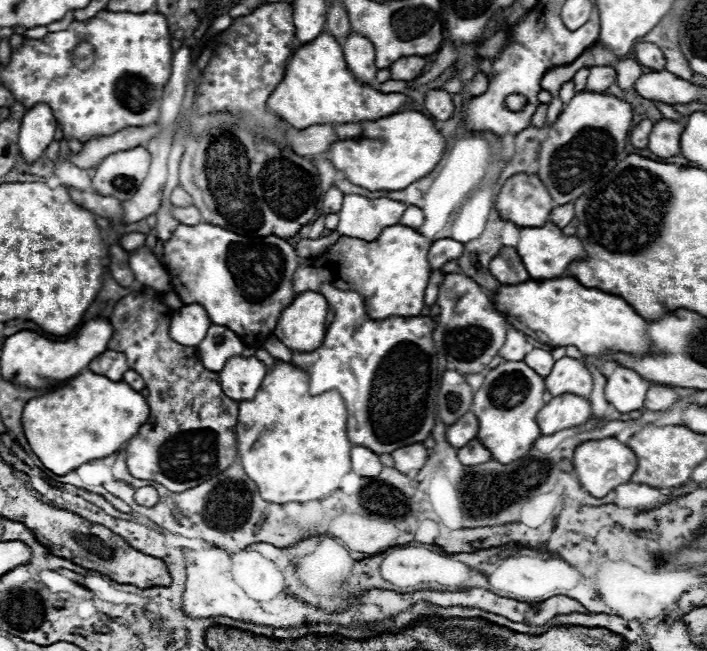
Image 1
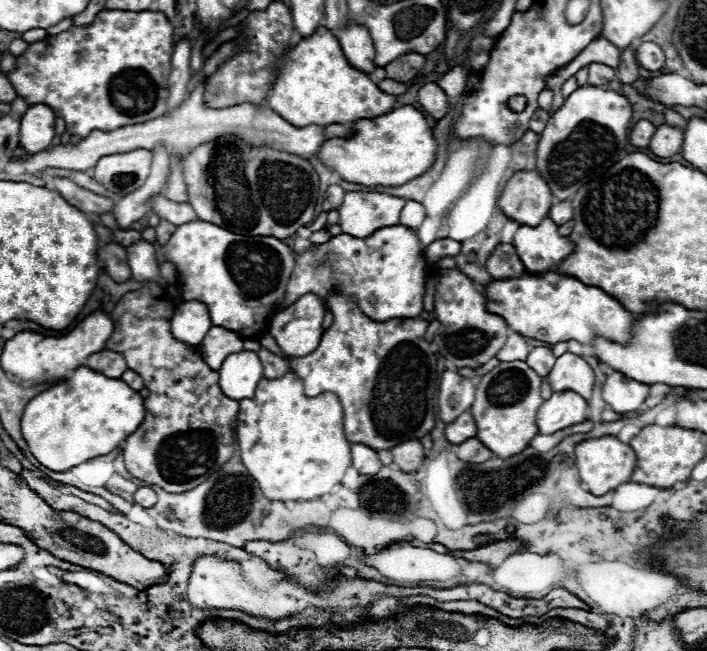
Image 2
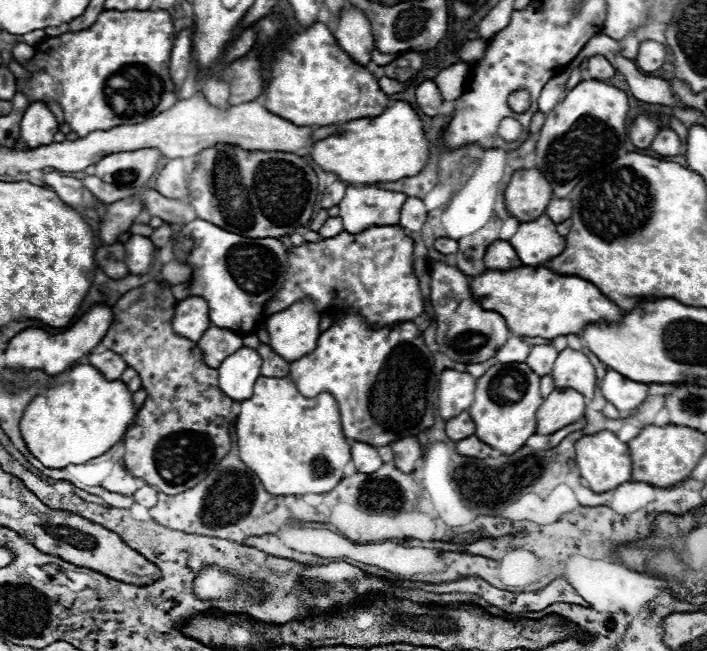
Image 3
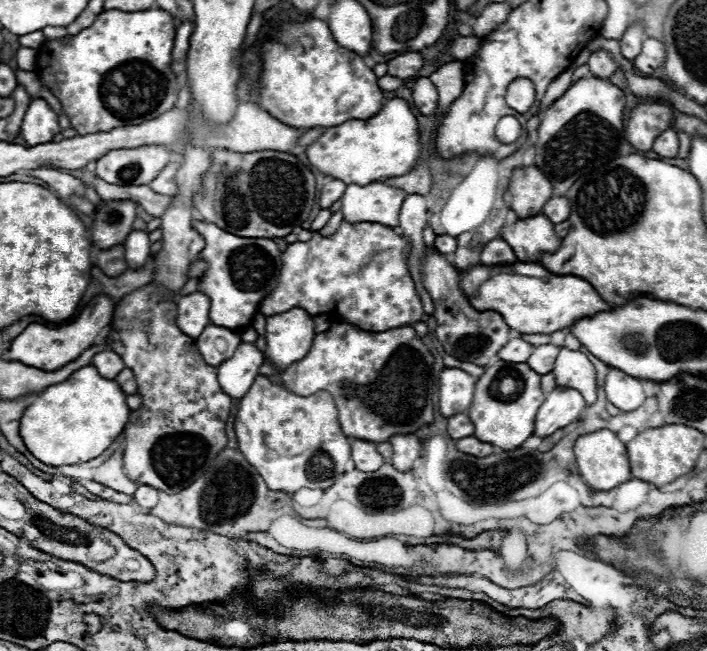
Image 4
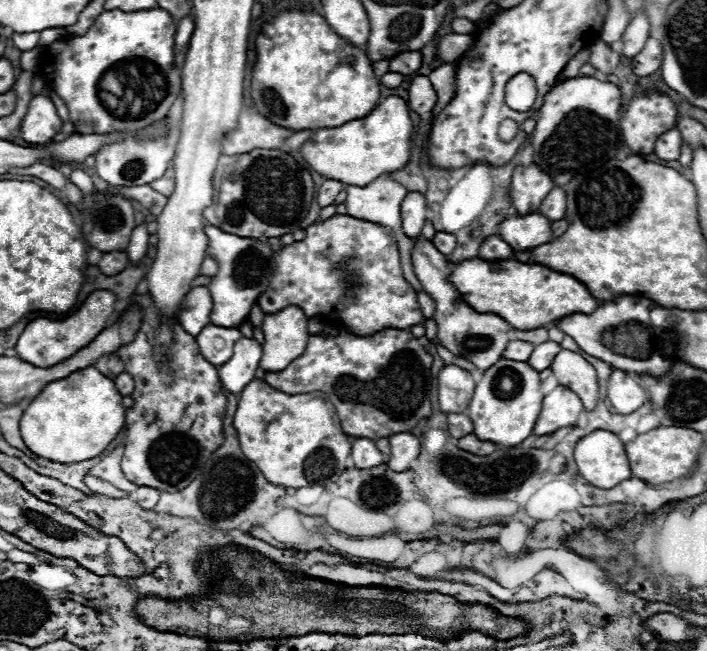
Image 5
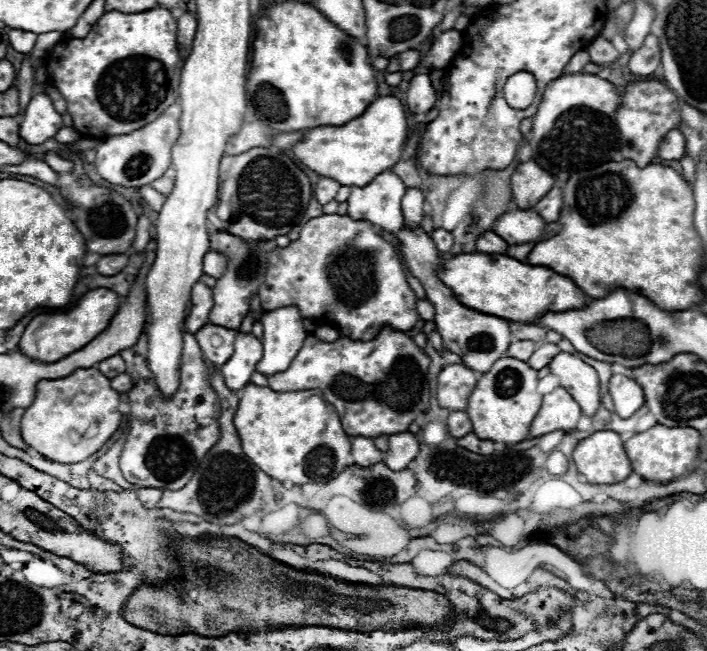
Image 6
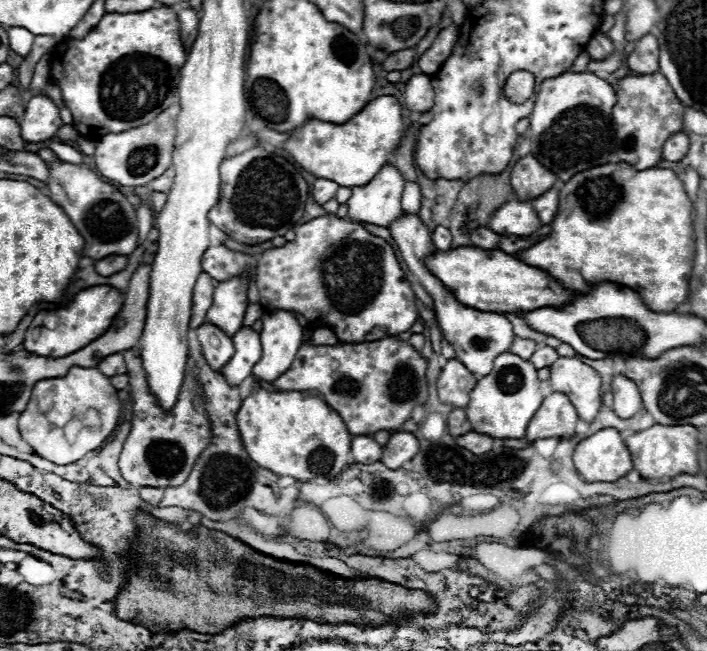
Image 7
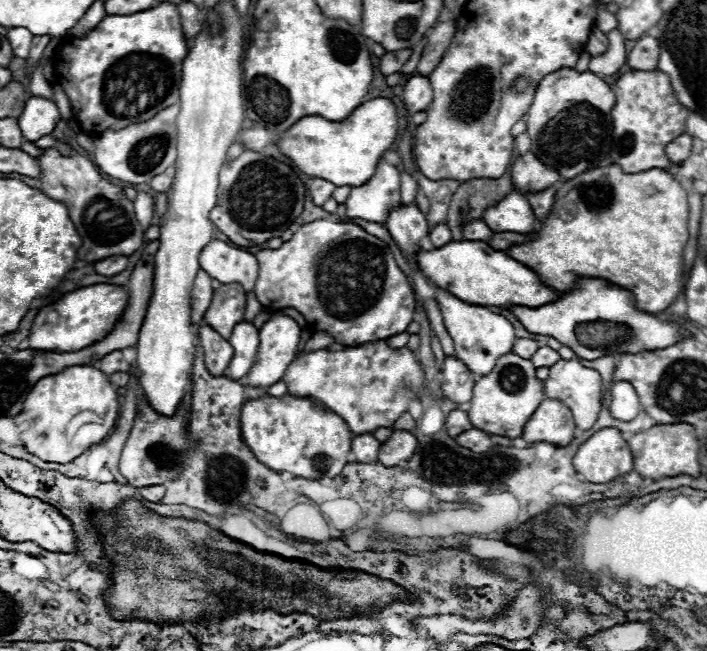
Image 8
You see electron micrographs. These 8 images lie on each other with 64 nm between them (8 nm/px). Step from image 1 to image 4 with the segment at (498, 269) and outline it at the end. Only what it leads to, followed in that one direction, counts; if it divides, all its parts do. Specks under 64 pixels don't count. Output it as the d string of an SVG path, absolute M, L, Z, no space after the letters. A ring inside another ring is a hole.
M494 238L482 250L482 264L486 264L486 266L512 264L512 262L516 262L516 256L514 256L512 248L502 238Z

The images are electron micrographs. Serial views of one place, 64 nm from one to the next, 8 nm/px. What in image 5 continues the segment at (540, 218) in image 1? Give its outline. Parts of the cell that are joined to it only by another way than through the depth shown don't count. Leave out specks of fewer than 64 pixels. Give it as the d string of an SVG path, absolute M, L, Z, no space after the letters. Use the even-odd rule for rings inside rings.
M536 164L516 166L512 174L510 198L516 206L518 214L532 214L538 210L540 202L554 188L554 182L548 174L544 174Z

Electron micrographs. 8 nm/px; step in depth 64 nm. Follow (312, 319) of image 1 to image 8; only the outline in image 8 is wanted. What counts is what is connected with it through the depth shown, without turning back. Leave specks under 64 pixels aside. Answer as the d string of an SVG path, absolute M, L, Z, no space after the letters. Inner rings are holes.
M274 314L260 328L260 346L252 368L246 374L248 386L268 388L276 384L296 356L300 326L284 314Z

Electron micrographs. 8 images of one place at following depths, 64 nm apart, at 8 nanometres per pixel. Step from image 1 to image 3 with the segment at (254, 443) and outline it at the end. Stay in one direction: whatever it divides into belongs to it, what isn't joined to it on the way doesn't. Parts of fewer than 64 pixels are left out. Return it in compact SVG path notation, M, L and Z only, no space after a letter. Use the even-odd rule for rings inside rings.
M260 376L254 384L254 396L242 404L242 412L236 418L240 458L262 480L270 494L322 494L330 492L344 478L350 444L342 434L340 412L332 394L304 398L290 378Z

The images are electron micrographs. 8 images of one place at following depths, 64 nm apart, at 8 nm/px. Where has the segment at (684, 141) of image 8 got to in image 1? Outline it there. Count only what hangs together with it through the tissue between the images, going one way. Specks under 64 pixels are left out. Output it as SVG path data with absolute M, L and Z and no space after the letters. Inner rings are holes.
M660 120L654 124L654 130L650 134L650 152L660 158L672 158L680 154L680 136L684 132L684 124L672 122L672 120Z

